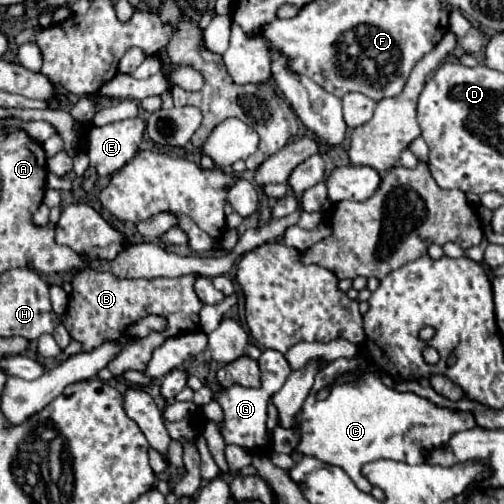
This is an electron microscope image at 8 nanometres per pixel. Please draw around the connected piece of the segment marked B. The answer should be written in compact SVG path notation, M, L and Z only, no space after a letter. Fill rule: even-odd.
M87 266L78 270L71 281L71 294L65 310L65 328L69 330L71 338L81 344L83 352L91 352L99 348L103 342L117 342L121 346L119 354L107 364L113 376L121 376L125 370L145 370L151 354L155 348L159 348L167 338L179 336L185 332L199 332L199 310L203 302L197 298L193 284L193 274L179 276L179 278L119 278L113 272L95 270ZM157 314L167 320L165 330L161 332L149 332L143 338L131 338L127 334L127 328L141 318Z

